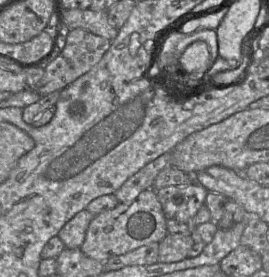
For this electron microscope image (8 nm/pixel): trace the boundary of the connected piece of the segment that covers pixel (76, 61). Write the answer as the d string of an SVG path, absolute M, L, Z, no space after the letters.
M71 29L63 50L45 67L43 77L32 89L41 97L61 91L95 66L109 49L110 42L85 29Z

